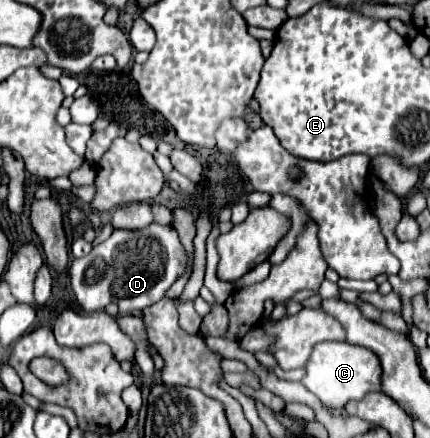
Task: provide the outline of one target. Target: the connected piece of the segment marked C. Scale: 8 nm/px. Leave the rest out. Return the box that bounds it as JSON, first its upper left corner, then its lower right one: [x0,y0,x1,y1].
[300,342,380,410]

